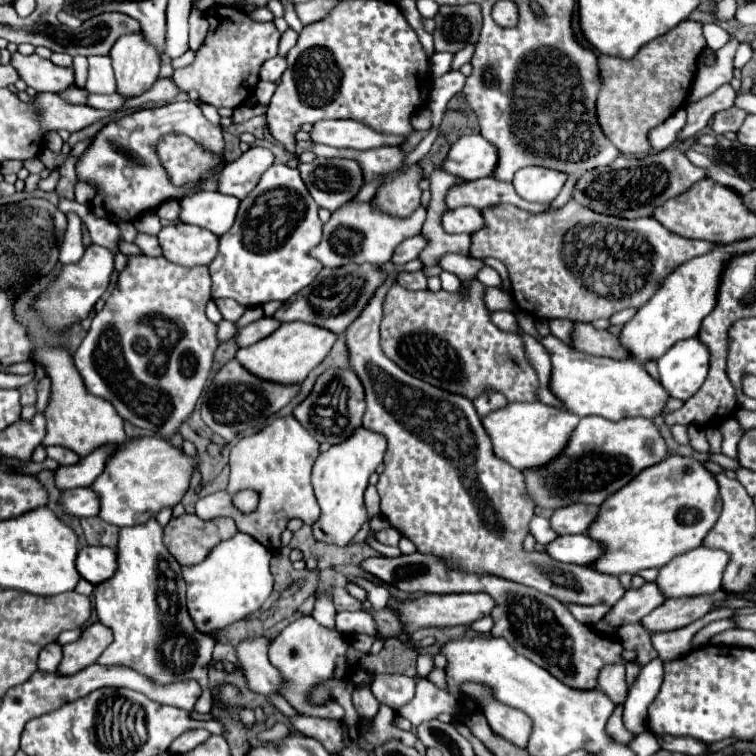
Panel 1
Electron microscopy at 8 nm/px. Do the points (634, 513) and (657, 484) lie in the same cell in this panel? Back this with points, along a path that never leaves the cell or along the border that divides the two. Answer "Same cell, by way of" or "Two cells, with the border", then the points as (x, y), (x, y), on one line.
Same cell, by way of (641, 496)

